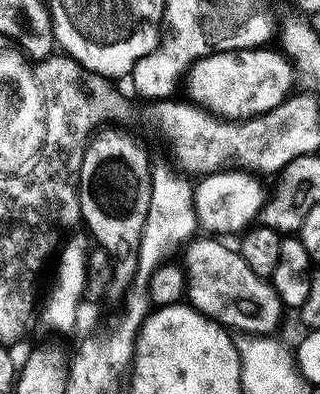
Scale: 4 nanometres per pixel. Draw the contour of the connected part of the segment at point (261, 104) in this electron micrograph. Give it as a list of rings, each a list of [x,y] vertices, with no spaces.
[[[259,48],[256,50],[225,50],[220,54],[210,54],[209,57],[203,58],[202,61],[197,63],[197,65],[195,65],[188,74],[188,82],[190,78],[190,95],[188,95],[189,101],[193,103],[193,105],[201,106],[202,109],[210,111],[212,114],[217,114],[220,118],[232,118],[235,120],[240,118],[255,118],[258,114],[263,114],[272,108],[276,108],[286,98],[289,98],[292,91],[295,89],[294,78],[296,79],[296,69],[293,62],[291,62],[290,59],[282,53],[281,49],[270,49],[271,48]]]

